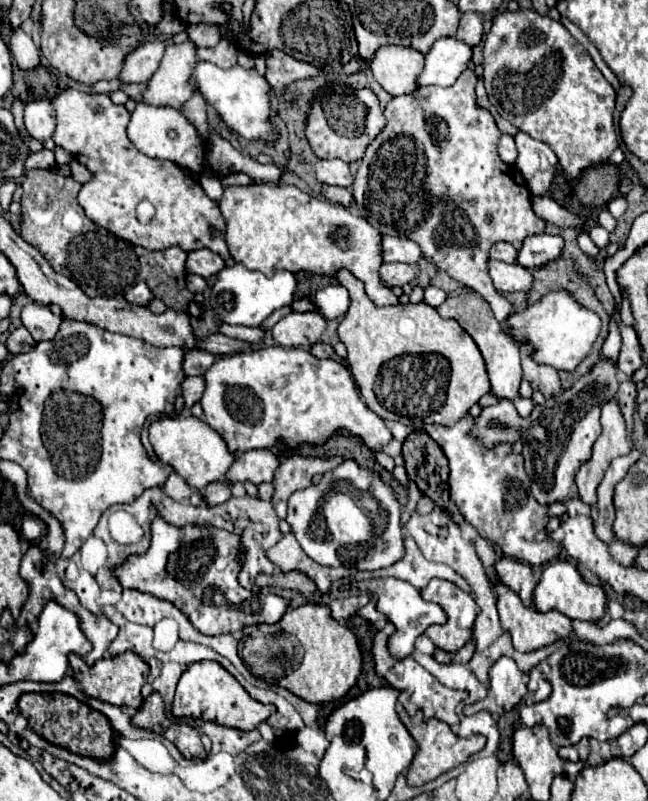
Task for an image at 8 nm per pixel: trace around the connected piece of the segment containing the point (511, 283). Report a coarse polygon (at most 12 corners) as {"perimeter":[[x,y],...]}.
{"perimeter":[[488,261],[498,293],[528,293],[534,275],[516,263]]}

